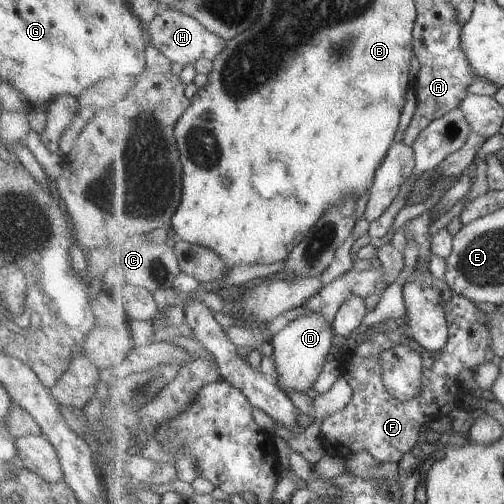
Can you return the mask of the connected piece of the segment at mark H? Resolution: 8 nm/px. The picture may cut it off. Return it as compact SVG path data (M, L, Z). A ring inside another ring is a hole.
M168 8L164 10L146 28L148 29L148 37L152 44L165 54L172 64L182 63L186 67L196 64L200 58L207 58L214 62L228 48L230 42L223 36L212 32L205 24L202 24L200 20L194 18L191 14L180 9Z

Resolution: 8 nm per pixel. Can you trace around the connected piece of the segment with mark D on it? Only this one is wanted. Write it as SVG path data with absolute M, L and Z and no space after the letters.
M310 311L312 311L311 314L289 323L270 342L275 347L273 358L280 376L279 382L285 390L297 390L302 393L313 390L316 380L324 370L324 364L330 360L330 352L333 352L332 342L337 334L334 320L330 320L322 312Z

